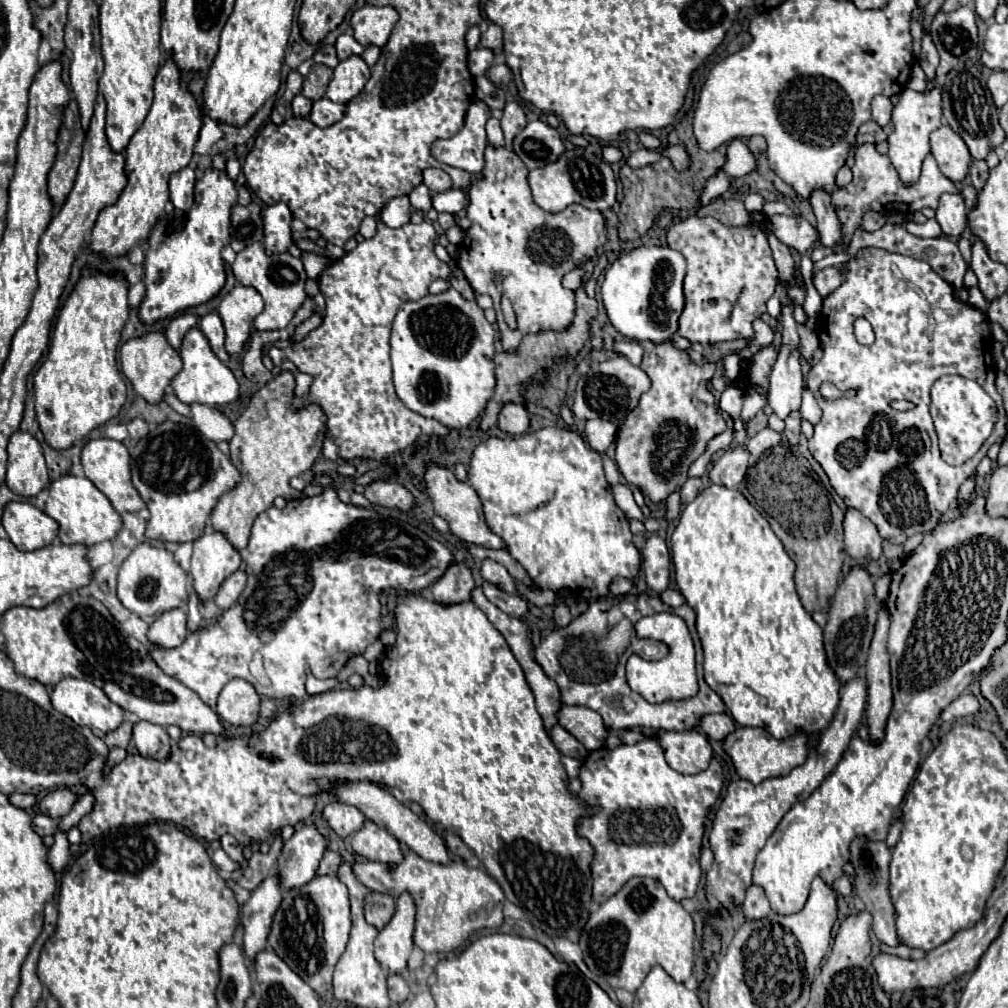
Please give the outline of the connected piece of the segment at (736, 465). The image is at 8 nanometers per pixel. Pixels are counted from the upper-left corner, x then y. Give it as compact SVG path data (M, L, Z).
M736 447L726 451L708 471L708 479L714 485L722 485L728 489L736 489L746 475L750 465L750 453L744 447Z

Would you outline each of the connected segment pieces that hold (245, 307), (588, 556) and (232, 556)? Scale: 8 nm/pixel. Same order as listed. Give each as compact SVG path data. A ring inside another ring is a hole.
M236 285L220 303L218 313L226 329L226 351L230 355L240 353L250 337L254 317L264 309L260 293L252 287ZM250 321L250 327L248 327Z
M542 427L518 437L490 437L474 449L468 483L474 487L484 505L486 523L490 523L492 531L506 541L508 553L526 569L536 589L550 589L562 601L594 601L610 595L612 579L634 579L638 575L640 553L632 545L628 517L614 501L612 487L604 477L602 457L590 449L580 433L560 427ZM548 473L558 475L552 497L552 481L548 479Z
M210 531L194 541L190 575L198 597L212 599L220 583L240 567L240 553L220 531Z

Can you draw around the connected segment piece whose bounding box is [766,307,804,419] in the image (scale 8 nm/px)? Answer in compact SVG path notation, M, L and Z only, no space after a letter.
M792 307L782 309L782 351L778 353L778 361L770 371L770 391L768 405L780 419L786 419L792 411L800 409L802 395L802 371L798 363L798 331L796 321L792 317Z

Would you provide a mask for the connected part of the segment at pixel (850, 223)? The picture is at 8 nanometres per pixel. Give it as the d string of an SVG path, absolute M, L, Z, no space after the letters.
M864 143L856 149L856 163L851 168L853 173L852 181L848 187L836 189L832 193L832 205L838 207L838 219L842 223L842 237L848 243L852 233L856 231L856 225L860 225L862 215L866 211L878 211L878 213L888 213L888 211L898 211L898 213L916 213L922 207L932 207L936 209L938 199L942 193L956 193L956 185L938 169L936 161L932 155L928 155L922 163L922 173L920 179L912 185L904 185L894 169L894 165L890 163L890 159L886 155L880 155L872 143Z

